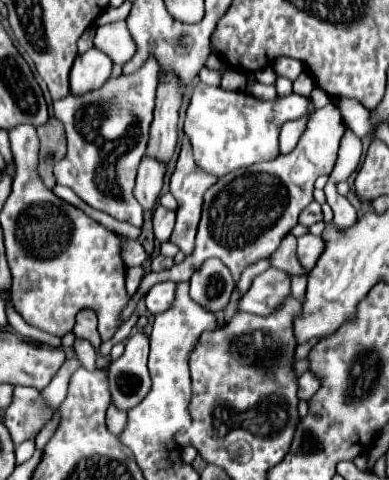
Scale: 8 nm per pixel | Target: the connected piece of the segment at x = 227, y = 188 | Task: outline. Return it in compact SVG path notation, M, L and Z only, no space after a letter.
M330 103L322 109L316 109L310 113L304 135L300 137L294 151L288 155L278 155L270 163L256 163L246 169L232 171L218 179L214 187L210 187L204 195L204 209L202 209L202 221L196 235L196 247L192 255L188 255L182 263L174 265L168 271L160 273L148 273L138 291L130 297L124 311L120 313L120 321L128 321L128 317L136 311L136 303L146 295L146 291L160 283L160 281L188 281L200 265L216 257L232 271L232 279L238 281L242 271L250 267L252 263L270 257L270 253L276 251L282 237L298 223L300 211L314 199L314 181L320 175L328 175L334 167L336 153L340 139L346 133L346 125L338 113L338 109Z

